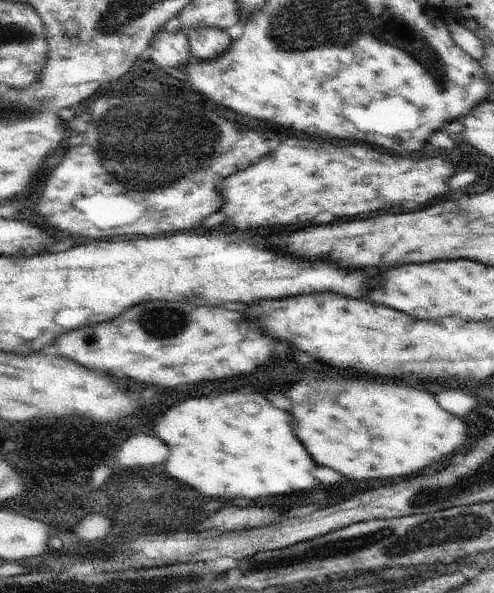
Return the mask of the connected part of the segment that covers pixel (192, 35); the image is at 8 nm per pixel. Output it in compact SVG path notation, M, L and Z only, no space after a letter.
M192 28L187 31L190 46L190 56L195 60L210 62L222 56L230 48L231 38L222 28Z

